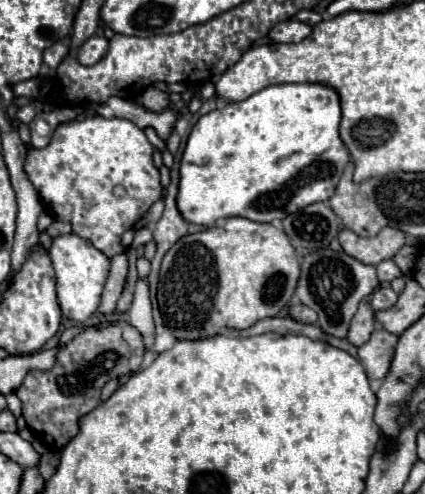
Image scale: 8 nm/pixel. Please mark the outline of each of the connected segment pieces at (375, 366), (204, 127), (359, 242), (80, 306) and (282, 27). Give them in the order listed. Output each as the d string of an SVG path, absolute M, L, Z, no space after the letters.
M374 330L370 340L358 348L358 356L366 368L370 380L384 380L390 364L394 360L394 350L398 344L398 336L386 330Z
M274 84L242 102L228 102L196 122L180 164L180 214L194 224L212 226L220 218L242 216L254 222L282 220L300 208L330 200L344 166L352 160L340 138L340 96L326 84Z
M386 226L376 236L362 238L362 236L356 236L354 232L344 228L338 234L338 240L340 240L340 246L342 246L342 250L346 254L360 260L362 264L376 266L378 262L392 258L402 248L404 234L400 230L396 230L396 228Z
M66 234L56 236L52 240L50 258L56 270L56 293L62 314L78 324L86 322L100 304L100 296L110 270L108 256L104 252L98 252L98 248L94 248L94 244L90 244L88 240L82 240L74 234Z
M292 18L292 20L286 20L286 22L276 24L268 32L268 38L272 42L300 42L308 34L310 34L310 26L308 24L302 24L302 22L298 22L298 20Z

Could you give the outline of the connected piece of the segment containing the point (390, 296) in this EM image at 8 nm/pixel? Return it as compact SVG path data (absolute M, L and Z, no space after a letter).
M378 288L374 290L372 298L370 298L370 306L372 310L386 310L386 308L392 308L396 304L398 296L392 288Z

